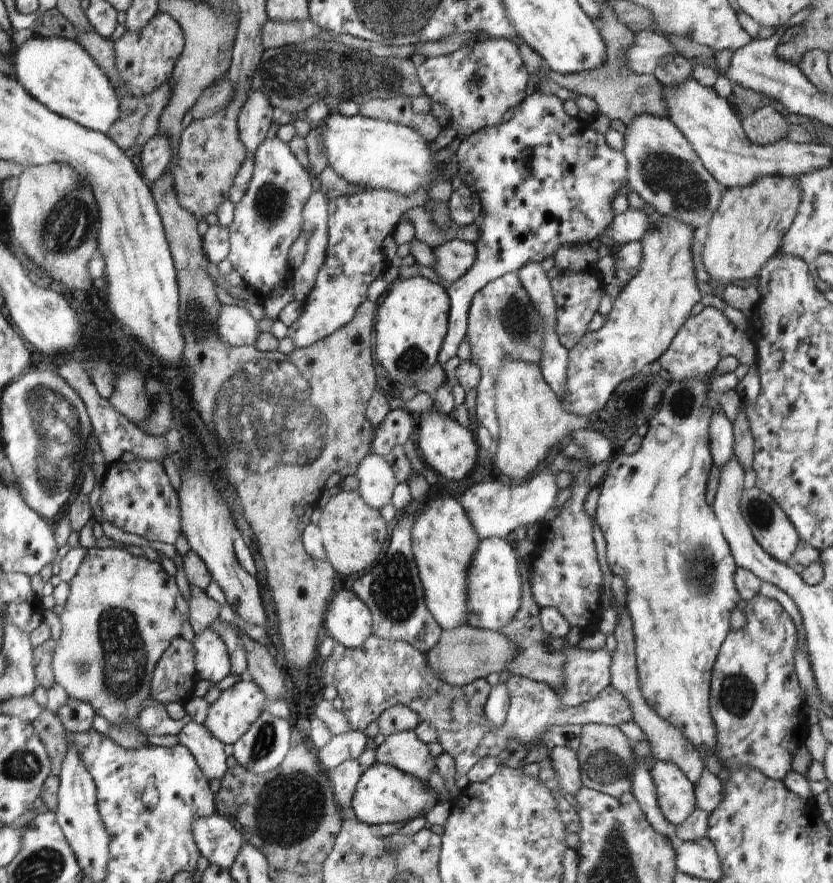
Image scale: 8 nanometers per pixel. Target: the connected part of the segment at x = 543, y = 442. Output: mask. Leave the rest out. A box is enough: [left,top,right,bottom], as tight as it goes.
[495,359,589,478]

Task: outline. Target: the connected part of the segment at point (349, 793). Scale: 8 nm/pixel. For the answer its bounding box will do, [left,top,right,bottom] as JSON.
[328,759,363,817]

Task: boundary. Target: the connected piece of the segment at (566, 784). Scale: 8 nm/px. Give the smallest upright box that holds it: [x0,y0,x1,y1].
[549,747,583,796]

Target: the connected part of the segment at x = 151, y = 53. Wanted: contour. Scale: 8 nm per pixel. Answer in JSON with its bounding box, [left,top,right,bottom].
[114,10,184,96]

